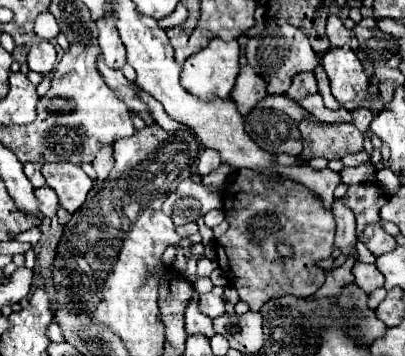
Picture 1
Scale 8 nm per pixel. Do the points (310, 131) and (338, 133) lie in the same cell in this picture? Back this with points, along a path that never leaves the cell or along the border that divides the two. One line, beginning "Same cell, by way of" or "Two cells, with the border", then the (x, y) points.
Same cell, by way of (324, 136)

